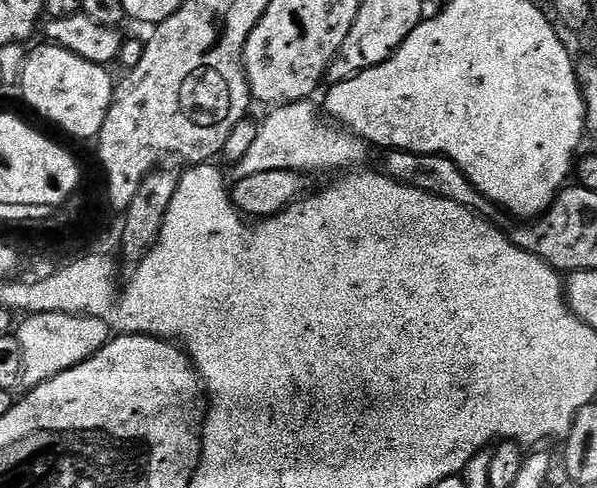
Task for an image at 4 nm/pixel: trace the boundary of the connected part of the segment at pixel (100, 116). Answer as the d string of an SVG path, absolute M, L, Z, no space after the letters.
M43 42L43 45L26 55L19 92L37 113L73 137L93 140L100 135L113 102L115 80L109 72L106 67L83 60L65 48Z

